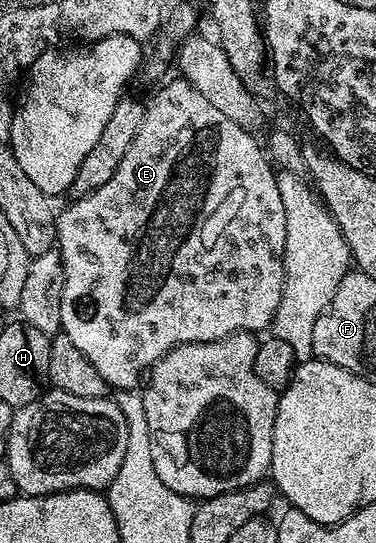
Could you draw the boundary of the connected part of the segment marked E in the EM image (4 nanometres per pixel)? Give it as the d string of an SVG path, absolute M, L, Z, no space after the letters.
M174 78L170 84L163 85L154 94L153 101L148 101L143 122L139 126L131 146L127 146L127 154L123 154L123 162L119 162L119 170L115 170L115 174L111 174L109 181L103 182L103 186L99 186L99 190L95 190L89 196L74 199L72 201L74 204L70 208L63 209L62 212L60 209L59 215L56 217L57 238L55 248L56 251L61 253L61 265L63 266L63 294L59 302L61 332L71 340L71 346L75 346L75 350L79 350L79 354L83 354L83 358L87 358L87 362L91 362L91 366L95 366L95 370L99 370L99 374L103 374L103 378L109 383L110 389L133 388L137 383L140 385L146 373L154 365L160 363L167 353L173 351L174 348L178 348L180 344L206 344L207 342L215 342L228 336L234 336L236 332L261 334L264 328L266 331L272 325L275 314L279 310L279 298L283 294L283 282L285 281L283 254L285 253L285 243L287 242L287 220L283 218L283 201L279 198L277 172L264 147L259 143L259 140L252 136L253 134L250 129L240 128L235 122L231 122L231 118L227 118L227 114L215 110L215 106L211 106L211 102L207 102L207 98L203 98L203 94L199 94L199 90L195 90L195 86L191 86L186 80Z

